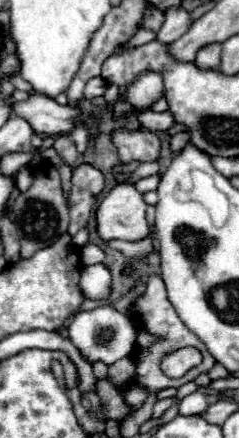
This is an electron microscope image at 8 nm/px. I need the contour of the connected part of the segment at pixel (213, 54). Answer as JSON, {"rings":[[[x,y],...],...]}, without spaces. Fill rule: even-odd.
{"rings":[[[209,44],[197,52],[195,66],[201,70],[219,70],[221,66],[221,44]]]}

